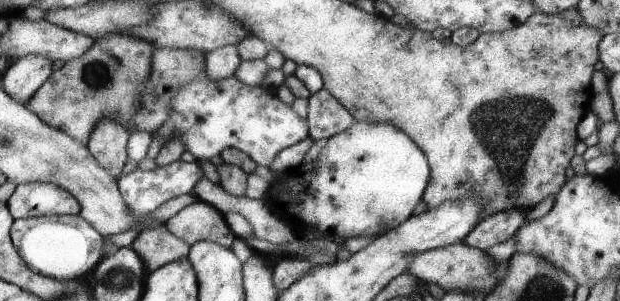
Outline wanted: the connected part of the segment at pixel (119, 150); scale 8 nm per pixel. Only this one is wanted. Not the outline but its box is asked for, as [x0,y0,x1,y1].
[87,120,132,179]

